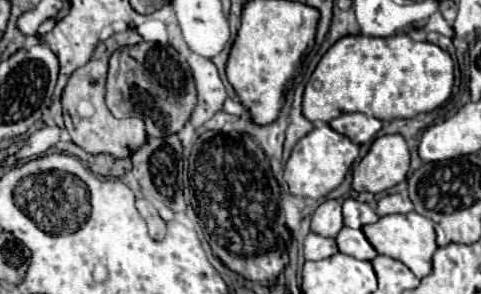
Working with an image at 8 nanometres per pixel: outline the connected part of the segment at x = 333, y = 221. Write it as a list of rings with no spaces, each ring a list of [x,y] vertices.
[[[326,200],[322,202],[316,212],[312,214],[312,232],[320,236],[336,238],[336,234],[342,230],[342,206],[338,200]]]

